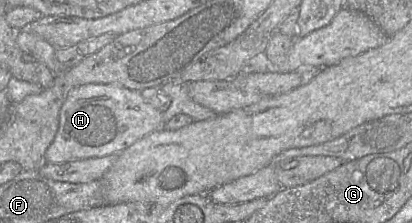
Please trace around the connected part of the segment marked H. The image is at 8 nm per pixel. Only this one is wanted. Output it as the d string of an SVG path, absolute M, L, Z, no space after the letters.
M85 84L73 88L62 105L59 127L53 142L46 151L49 164L120 154L150 133L163 129L163 113L147 103L141 92L116 84Z

